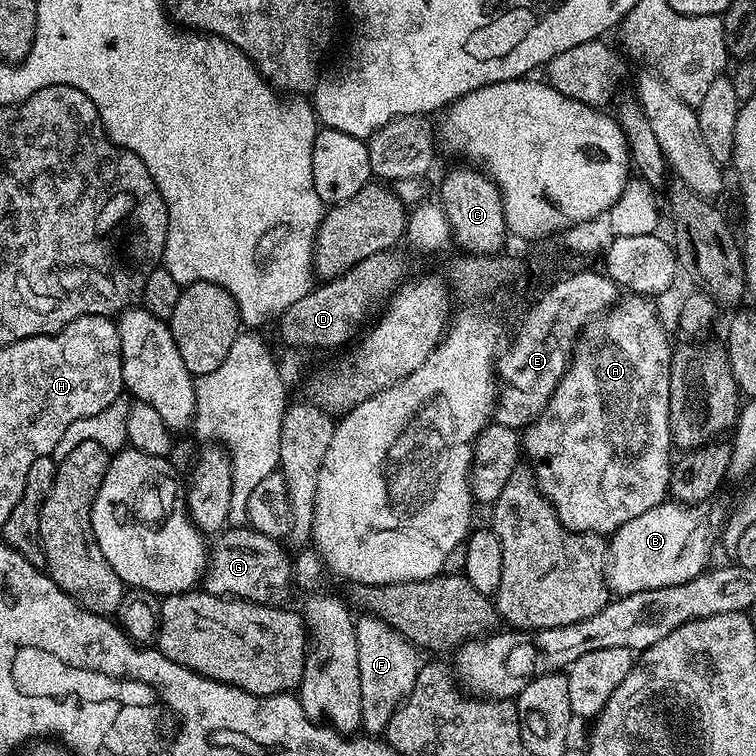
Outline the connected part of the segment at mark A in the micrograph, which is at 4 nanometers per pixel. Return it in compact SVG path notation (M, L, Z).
M628 294L619 302L612 305L607 312L601 312L595 316L589 324L585 324L576 340L576 347L572 350L572 358L568 369L564 371L564 377L558 382L550 402L538 414L538 418L532 421L522 432L522 452L530 465L533 476L536 477L536 486L547 500L552 504L562 526L572 532L594 532L599 534L611 534L616 532L626 522L638 518L638 514L646 514L654 506L665 503L668 496L668 483L674 463L674 445L668 419L670 418L670 362L674 344L668 341L668 332L656 313L656 308L651 299Z

